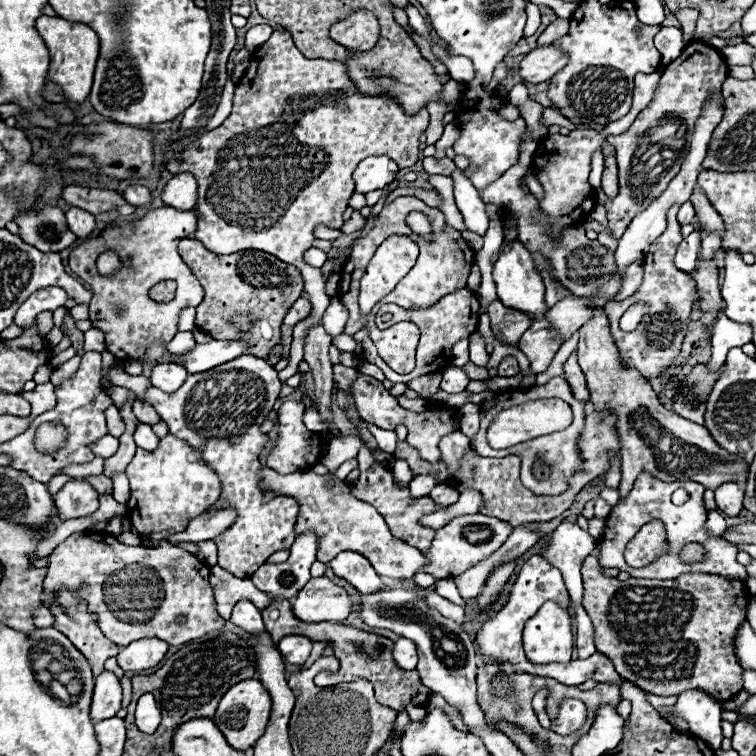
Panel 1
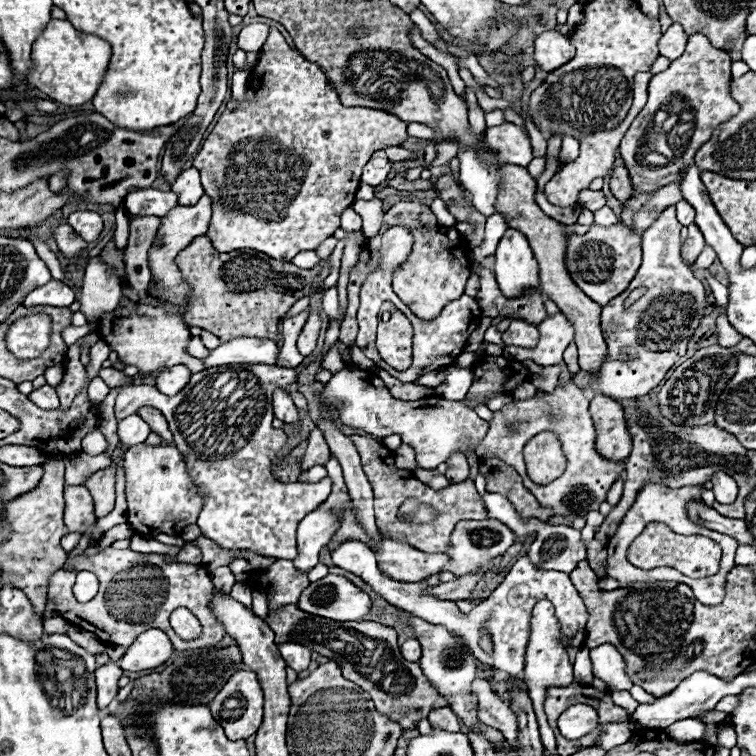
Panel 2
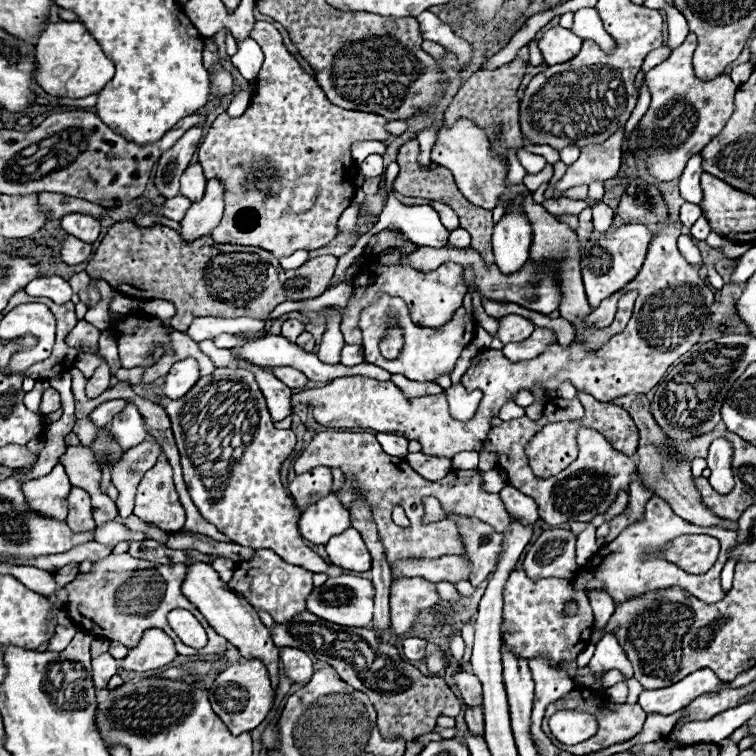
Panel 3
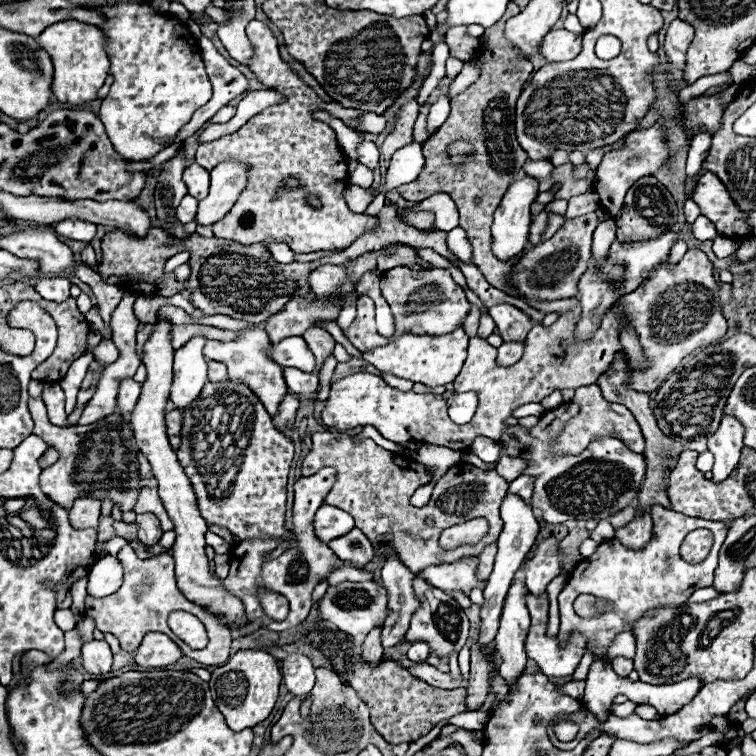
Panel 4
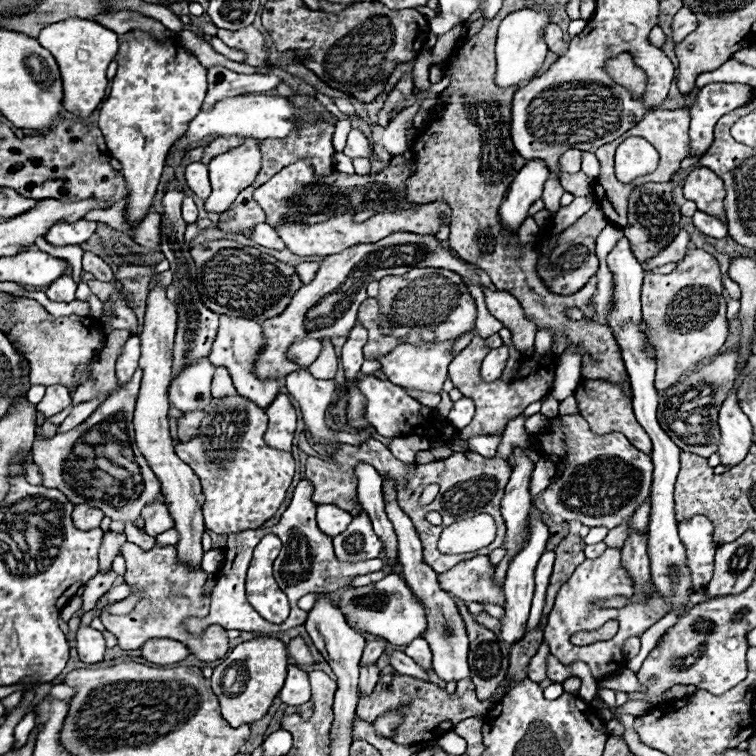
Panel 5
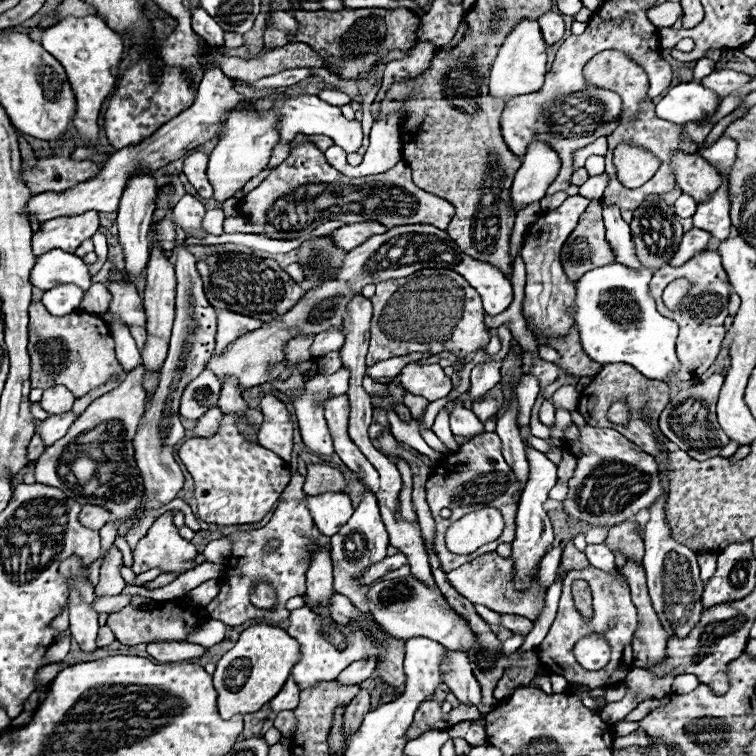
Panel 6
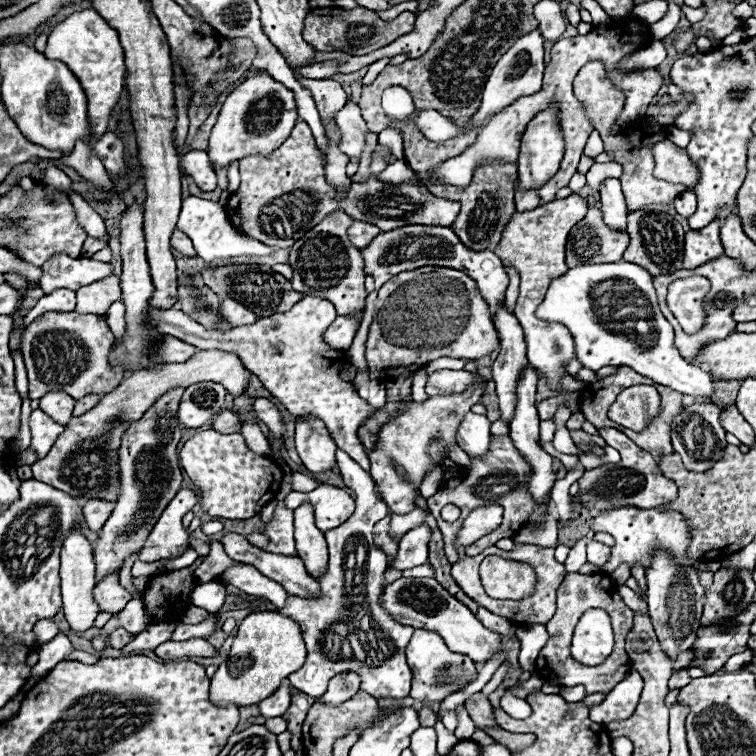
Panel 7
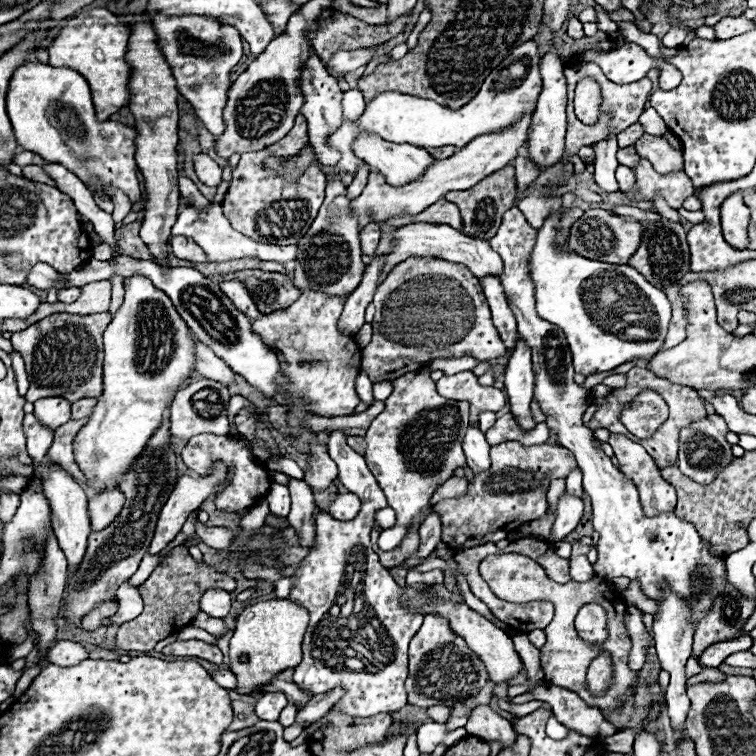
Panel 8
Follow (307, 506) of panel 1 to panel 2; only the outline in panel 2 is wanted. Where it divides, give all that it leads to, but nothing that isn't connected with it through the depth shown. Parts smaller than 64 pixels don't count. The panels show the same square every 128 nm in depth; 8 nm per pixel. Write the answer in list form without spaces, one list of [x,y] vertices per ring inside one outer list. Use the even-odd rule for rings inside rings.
[[[348,504],[348,506],[344,508],[344,514],[342,514],[342,526],[340,526],[340,530],[332,536],[332,542],[328,544],[328,548],[332,550],[332,546],[336,546],[336,542],[342,542],[344,538],[360,538],[362,542],[370,544],[370,542],[368,542],[368,536],[364,534],[362,528],[358,528],[358,524],[356,524],[356,520],[354,520],[352,504]],[[384,534],[376,558],[384,574],[400,582],[420,582],[432,574],[440,574],[448,564],[448,554],[426,554],[408,544],[392,542]]]

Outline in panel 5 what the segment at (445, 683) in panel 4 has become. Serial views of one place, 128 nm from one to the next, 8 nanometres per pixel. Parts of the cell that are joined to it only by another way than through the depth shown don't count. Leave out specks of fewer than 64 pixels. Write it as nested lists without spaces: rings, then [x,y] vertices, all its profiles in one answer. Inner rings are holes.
[[[392,650],[390,656],[388,656],[388,662],[390,666],[398,672],[398,674],[404,674],[404,676],[412,676],[412,678],[418,678],[418,680],[428,680],[428,674],[412,660],[408,658],[404,652],[400,650]]]

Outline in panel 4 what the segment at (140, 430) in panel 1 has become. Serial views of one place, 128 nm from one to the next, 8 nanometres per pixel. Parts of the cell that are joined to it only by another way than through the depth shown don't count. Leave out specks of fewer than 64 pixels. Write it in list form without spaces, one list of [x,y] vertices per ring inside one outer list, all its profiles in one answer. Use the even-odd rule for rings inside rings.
[[[126,378],[120,382],[120,388],[118,388],[118,410],[120,414],[124,414],[124,418],[130,420],[132,416],[132,410],[138,402],[138,396],[140,396],[140,384],[134,382],[132,378]]]

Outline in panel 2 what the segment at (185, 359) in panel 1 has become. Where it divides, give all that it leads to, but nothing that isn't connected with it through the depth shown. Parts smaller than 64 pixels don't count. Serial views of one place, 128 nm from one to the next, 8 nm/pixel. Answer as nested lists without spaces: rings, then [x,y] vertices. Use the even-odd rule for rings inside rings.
[[[236,338],[222,342],[204,358],[206,368],[222,364],[276,364],[280,346],[268,338]]]

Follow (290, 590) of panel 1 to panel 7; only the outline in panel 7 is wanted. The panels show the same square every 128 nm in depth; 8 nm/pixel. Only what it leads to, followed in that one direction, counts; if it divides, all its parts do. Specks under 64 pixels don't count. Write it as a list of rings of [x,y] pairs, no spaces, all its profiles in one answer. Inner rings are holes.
[[[318,486],[316,490],[304,494],[304,492],[288,492],[284,498],[284,506],[288,510],[294,510],[300,502],[312,502],[316,526],[326,532],[330,528],[340,526],[354,514],[354,498],[334,486]]]

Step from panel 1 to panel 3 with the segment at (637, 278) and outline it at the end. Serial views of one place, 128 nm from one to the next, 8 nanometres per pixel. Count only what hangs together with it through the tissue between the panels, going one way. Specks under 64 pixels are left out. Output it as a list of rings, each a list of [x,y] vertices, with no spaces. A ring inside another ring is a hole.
[[[624,224],[618,230],[592,234],[592,238],[586,242],[586,248],[582,250],[582,278],[584,278],[588,304],[592,308],[596,308],[600,300],[622,290],[628,282],[632,282],[632,278],[636,278],[636,274],[644,264],[652,238],[654,238],[654,230],[646,228],[644,224]]]

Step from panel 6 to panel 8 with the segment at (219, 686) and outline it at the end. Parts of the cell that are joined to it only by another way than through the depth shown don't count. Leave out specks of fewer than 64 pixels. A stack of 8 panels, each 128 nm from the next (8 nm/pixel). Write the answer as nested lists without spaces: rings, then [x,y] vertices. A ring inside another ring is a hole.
[[[288,598],[264,600],[242,610],[230,640],[230,670],[238,678],[236,692],[250,694],[252,690],[260,690],[260,686],[270,682],[278,672],[300,664],[300,646],[306,634],[308,618],[308,610]]]

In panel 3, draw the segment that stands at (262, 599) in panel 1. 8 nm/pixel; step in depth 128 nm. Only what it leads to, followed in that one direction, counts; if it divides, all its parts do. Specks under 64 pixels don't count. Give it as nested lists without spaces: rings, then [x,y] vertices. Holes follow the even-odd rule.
[[[216,558],[216,560],[212,562],[212,566],[214,566],[214,570],[220,574],[220,578],[222,578],[224,582],[228,582],[230,576],[232,576],[232,572],[234,572],[234,568],[236,568],[236,562],[232,562],[232,560],[228,560],[228,558]]]

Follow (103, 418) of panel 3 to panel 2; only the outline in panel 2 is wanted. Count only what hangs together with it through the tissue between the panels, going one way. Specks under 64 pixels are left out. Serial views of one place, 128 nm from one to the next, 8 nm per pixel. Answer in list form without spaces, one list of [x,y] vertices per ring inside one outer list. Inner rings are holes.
[[[268,364],[214,366],[192,374],[188,386],[176,396],[160,394],[158,388],[148,384],[126,386],[116,396],[114,416],[116,420],[126,418],[140,406],[154,406],[166,416],[186,470],[204,492],[204,506],[196,524],[206,538],[228,550],[252,550],[260,556],[292,560],[298,556],[296,526],[300,518],[320,506],[332,490],[328,476],[318,484],[282,484],[272,476],[272,462],[288,444],[288,434],[272,428],[270,394],[276,386],[294,382],[298,382],[296,368]],[[228,380],[236,380],[234,390],[222,390]]]

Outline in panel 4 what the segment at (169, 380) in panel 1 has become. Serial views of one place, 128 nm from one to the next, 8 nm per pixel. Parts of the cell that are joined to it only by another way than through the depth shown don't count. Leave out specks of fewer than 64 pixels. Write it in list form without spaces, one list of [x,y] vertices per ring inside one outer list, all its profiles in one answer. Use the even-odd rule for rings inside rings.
[[[158,294],[138,296],[138,300],[134,302],[134,314],[140,322],[152,324],[154,314],[160,310],[160,306],[178,306],[178,308],[186,310],[190,316],[194,314],[194,306],[182,294],[174,294],[174,296],[158,296]],[[194,336],[174,356],[174,382],[170,400],[176,404],[176,408],[190,406],[194,400],[198,400],[204,384],[208,382],[208,364],[202,354],[204,342],[204,336]]]

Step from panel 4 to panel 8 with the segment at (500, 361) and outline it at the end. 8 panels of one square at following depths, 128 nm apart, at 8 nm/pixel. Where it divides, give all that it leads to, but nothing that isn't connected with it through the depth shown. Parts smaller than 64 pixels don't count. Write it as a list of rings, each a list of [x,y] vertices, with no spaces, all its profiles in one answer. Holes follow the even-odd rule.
[[[420,368],[414,372],[406,372],[404,376],[392,380],[394,390],[386,398],[386,408],[378,414],[368,432],[366,432],[366,462],[372,470],[374,478],[378,480],[380,488],[386,494],[388,506],[396,510],[396,524],[388,530],[382,530],[378,536],[380,550],[394,550],[402,544],[408,532],[418,532],[420,516],[426,508],[430,508],[432,494],[454,476],[456,468],[466,466],[466,458],[462,452],[462,440],[468,430],[468,404],[460,404],[456,400],[448,400],[436,392],[436,382],[430,378],[430,368]]]

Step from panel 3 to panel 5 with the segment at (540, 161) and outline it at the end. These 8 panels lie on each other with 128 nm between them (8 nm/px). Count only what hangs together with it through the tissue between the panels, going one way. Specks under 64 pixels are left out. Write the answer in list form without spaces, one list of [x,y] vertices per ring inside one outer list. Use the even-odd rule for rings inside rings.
[[[550,174],[550,180],[546,182],[546,188],[544,188],[544,194],[542,194],[542,200],[546,202],[546,210],[550,214],[556,214],[556,208],[560,208],[562,192],[564,192],[564,188],[560,186],[558,178],[554,174]]]

